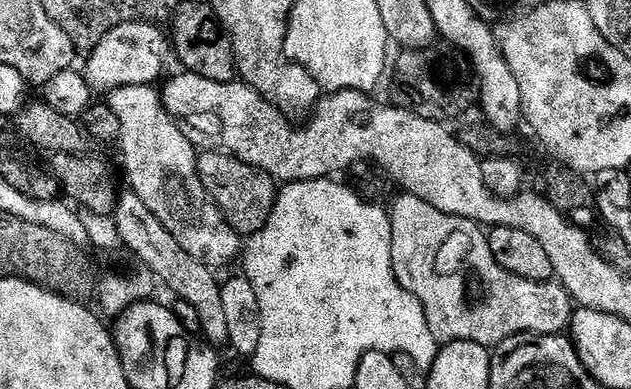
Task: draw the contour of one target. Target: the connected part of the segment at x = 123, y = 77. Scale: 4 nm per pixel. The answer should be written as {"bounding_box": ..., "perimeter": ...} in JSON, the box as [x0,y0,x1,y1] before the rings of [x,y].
{"bounding_box":[85,22,169,90],"perimeter":[[[136,22],[134,24],[122,24],[113,30],[109,30],[109,34],[105,34],[105,38],[101,38],[101,42],[97,42],[97,46],[90,49],[87,60],[87,68],[85,67],[85,75],[87,83],[92,89],[112,90],[119,87],[154,85],[155,79],[163,72],[163,63],[167,60],[167,52],[169,56],[169,36],[166,31],[163,32],[158,23],[155,22]]]}

